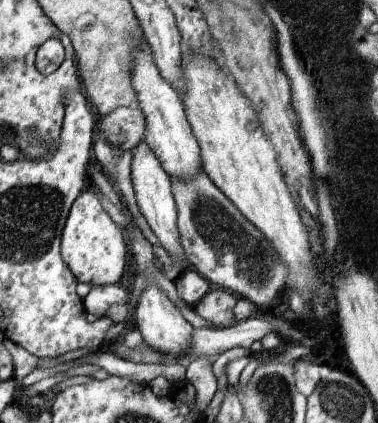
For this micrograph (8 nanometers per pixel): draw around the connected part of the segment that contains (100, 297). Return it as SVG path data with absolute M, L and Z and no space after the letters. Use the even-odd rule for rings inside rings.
M116 284L92 286L83 299L84 307L91 318L101 318L112 304L128 304L130 293L119 289Z

